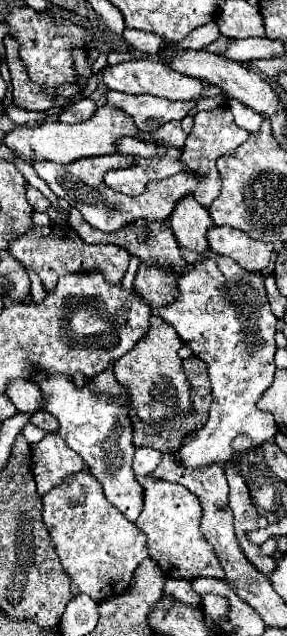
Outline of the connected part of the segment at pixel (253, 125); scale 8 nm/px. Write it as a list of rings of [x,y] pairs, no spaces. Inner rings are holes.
[[[235,99],[229,101],[229,109],[231,109],[231,113],[235,117],[235,123],[239,127],[243,127],[249,133],[257,133],[259,131],[261,123],[263,123],[263,117],[259,113],[255,113],[253,109],[247,109],[247,105],[243,105],[243,103],[235,101]]]

